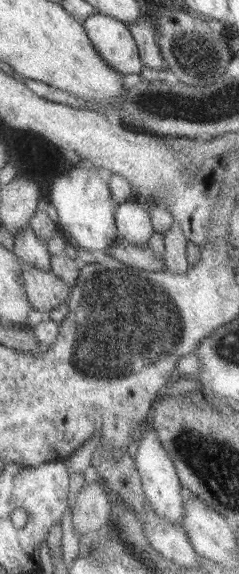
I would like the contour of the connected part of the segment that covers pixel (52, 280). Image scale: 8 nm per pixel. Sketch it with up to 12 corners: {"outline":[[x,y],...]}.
{"outline":[[25,261],[23,285],[33,309],[46,315],[68,302],[72,285]]}

